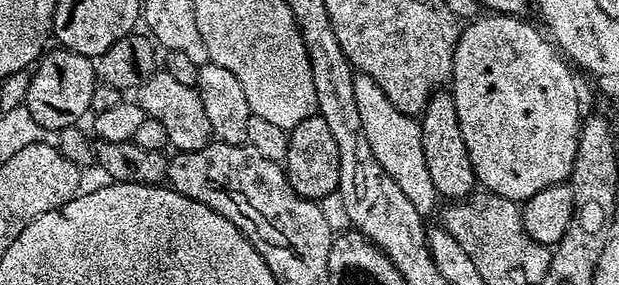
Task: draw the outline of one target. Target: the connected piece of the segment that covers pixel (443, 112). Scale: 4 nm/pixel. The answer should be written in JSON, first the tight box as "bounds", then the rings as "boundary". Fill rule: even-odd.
{"bounds":[420,91,476,202],"boundary":[[[453,91],[435,92],[422,112],[420,123],[424,162],[428,162],[428,174],[436,186],[439,197],[450,202],[465,200],[471,192],[475,191],[476,181],[472,162],[468,158],[468,146],[464,146],[464,134],[460,134],[460,114],[456,114]]]}

